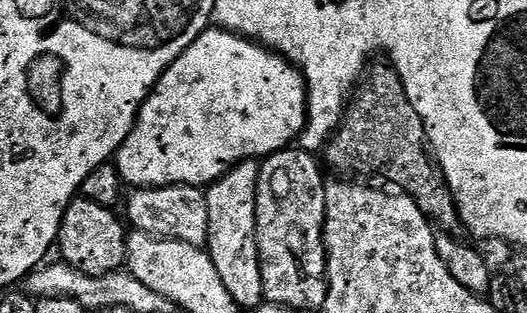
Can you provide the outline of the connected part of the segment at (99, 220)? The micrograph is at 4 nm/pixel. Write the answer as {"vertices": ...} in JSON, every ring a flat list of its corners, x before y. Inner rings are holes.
{"vertices":[[82,199,72,201,59,228,57,249,63,252,62,260,66,262,66,264,72,265,77,271,81,271,90,277,101,277,103,275,109,275,110,273,120,272,127,263,127,238,129,233,121,217,121,222,119,222,117,214,118,212,116,212,115,209,106,209,92,201]]}

